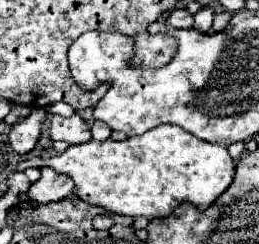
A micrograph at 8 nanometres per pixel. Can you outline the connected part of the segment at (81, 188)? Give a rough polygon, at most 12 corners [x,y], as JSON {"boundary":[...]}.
{"boundary":[[161,124],[34,157],[107,212],[209,208],[233,180],[227,148]]}

